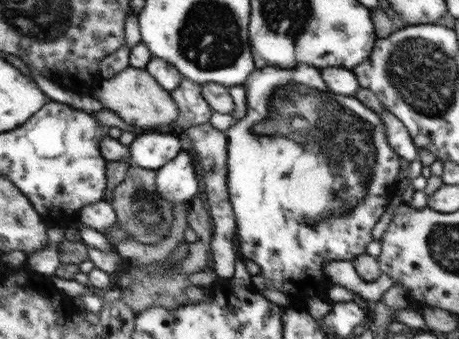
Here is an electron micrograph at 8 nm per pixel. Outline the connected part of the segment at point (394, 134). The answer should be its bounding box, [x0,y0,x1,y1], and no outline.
[376,110,418,162]

